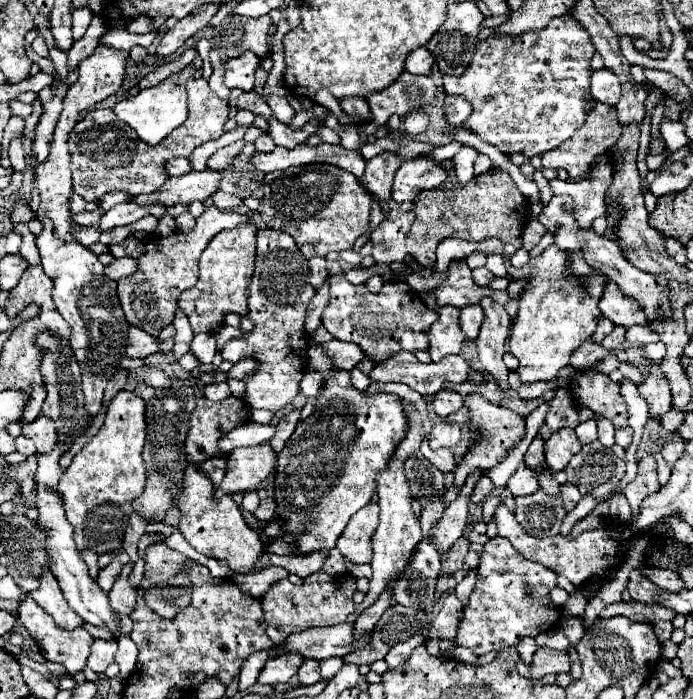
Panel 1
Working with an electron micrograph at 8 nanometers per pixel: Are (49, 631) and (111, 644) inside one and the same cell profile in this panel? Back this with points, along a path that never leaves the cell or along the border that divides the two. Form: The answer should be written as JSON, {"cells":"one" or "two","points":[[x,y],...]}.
{"cells":"two","points":[[86,665],[87,659],[90,655],[91,645],[93,645],[94,643],[94,639]]}

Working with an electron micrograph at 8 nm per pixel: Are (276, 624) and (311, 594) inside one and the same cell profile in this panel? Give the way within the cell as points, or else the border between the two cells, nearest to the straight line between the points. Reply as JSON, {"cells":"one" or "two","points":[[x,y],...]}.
{"cells":"one","points":[[296,619]]}

